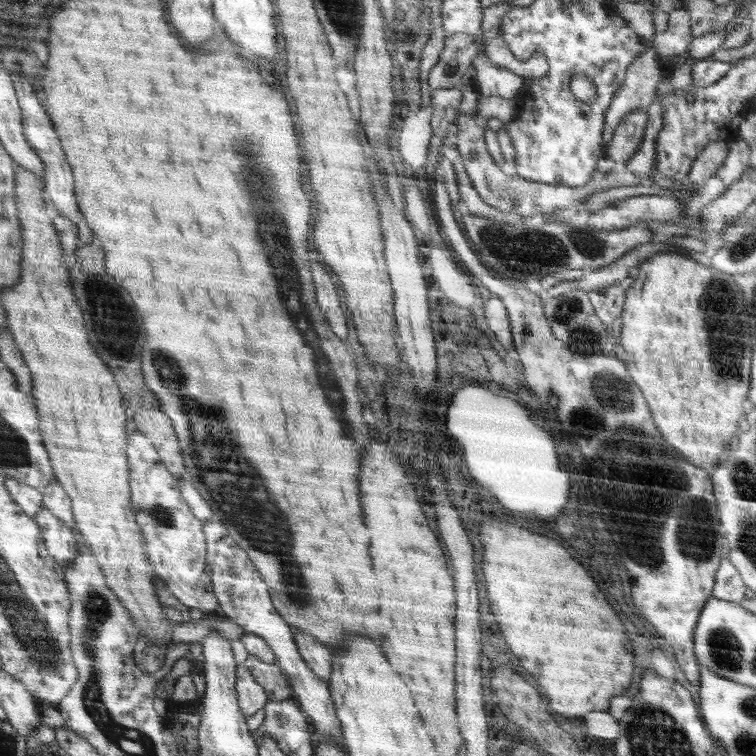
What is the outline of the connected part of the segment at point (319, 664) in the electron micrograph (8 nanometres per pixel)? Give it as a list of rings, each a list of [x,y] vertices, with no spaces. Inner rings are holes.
[[[292,630],[295,641],[298,643],[299,653],[303,655],[304,662],[315,671],[324,682],[330,680],[332,666],[332,652],[318,638],[298,630]]]

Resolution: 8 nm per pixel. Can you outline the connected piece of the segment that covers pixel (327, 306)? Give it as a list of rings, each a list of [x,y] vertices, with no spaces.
[[[314,262],[312,264],[312,274],[315,276],[316,294],[325,320],[330,324],[331,330],[334,330],[335,334],[346,340],[346,336],[349,336],[348,328],[346,328],[346,318],[342,314],[340,300],[338,300],[338,294],[336,294],[336,286],[334,286],[328,270],[322,264]]]

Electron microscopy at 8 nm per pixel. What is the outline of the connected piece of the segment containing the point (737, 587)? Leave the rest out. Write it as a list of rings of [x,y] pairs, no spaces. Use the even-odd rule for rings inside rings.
[[[727,553],[724,554],[724,560],[720,562],[715,574],[712,594],[714,598],[724,599],[736,604],[749,596],[749,591],[742,582],[740,573],[730,562]]]

